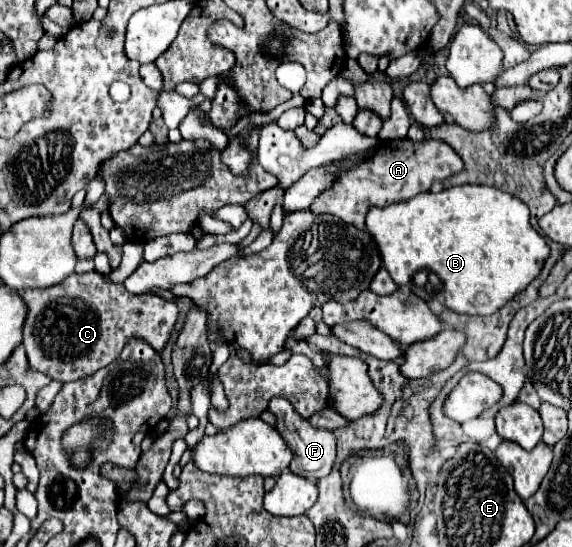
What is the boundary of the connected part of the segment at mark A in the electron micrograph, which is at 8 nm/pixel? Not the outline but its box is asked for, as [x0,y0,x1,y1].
[312,138,464,230]

